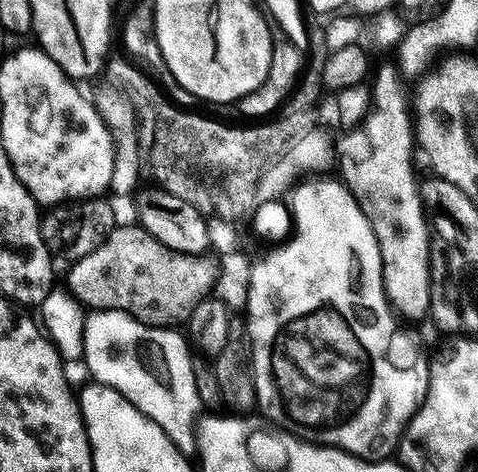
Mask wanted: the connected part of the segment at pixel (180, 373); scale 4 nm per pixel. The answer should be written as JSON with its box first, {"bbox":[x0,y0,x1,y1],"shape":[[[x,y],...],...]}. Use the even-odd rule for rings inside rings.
{"bbox":[83,309,201,451],"shape":[[[98,309],[86,316],[83,347],[83,365],[89,368],[93,376],[90,378],[96,384],[119,391],[119,395],[143,411],[147,419],[163,427],[178,449],[189,451],[192,445],[194,448],[201,393],[193,370],[194,354],[184,332],[173,327],[144,325],[123,311]]]}

